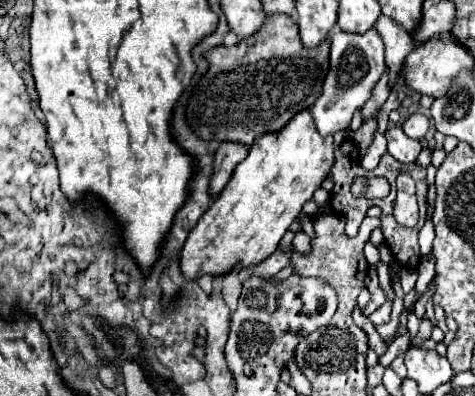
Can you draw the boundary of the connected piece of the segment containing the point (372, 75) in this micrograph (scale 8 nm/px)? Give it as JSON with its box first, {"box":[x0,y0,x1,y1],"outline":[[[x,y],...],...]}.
{"box":[311,25,385,135],"outline":[[[337,25],[331,31],[331,63],[329,73],[325,77],[319,99],[311,107],[311,117],[321,135],[335,135],[337,131],[345,131],[351,127],[353,115],[357,109],[369,101],[373,87],[381,79],[385,71],[385,47],[377,33],[377,29],[369,29],[369,33],[341,33]]]}

